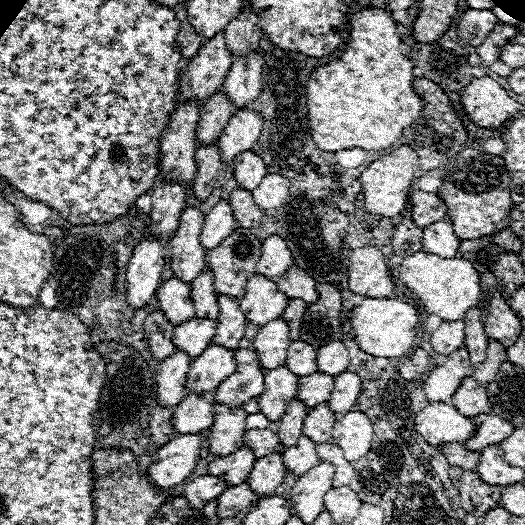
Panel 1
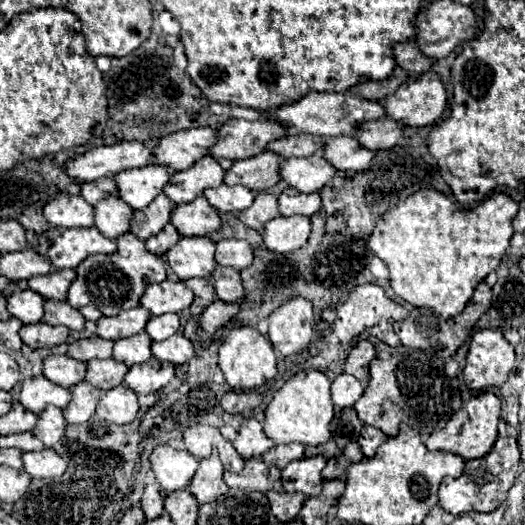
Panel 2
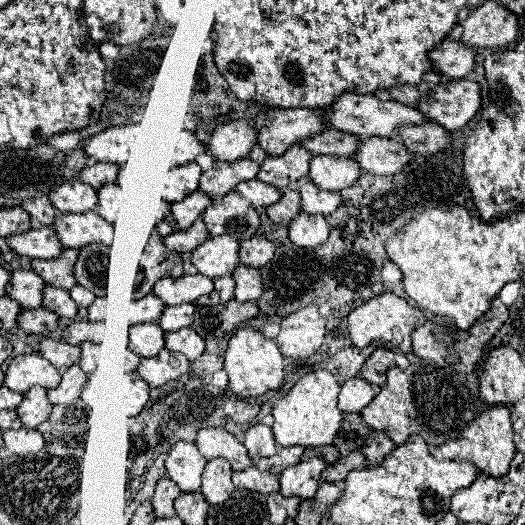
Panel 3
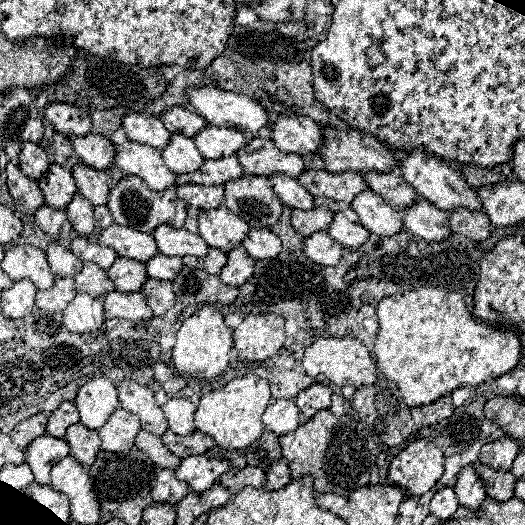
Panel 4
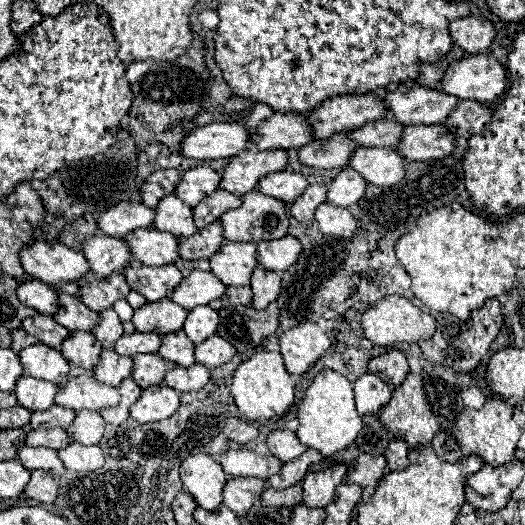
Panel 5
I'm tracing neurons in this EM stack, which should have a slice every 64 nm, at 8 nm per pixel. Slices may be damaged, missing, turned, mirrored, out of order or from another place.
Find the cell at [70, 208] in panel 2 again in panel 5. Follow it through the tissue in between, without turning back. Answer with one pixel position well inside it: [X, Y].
[120, 220]

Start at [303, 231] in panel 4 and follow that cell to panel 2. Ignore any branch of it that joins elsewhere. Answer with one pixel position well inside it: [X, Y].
[265, 207]

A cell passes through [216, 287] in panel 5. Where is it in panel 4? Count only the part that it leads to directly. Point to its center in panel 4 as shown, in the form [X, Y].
[180, 242]

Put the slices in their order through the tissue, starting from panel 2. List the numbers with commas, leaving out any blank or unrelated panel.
2, 3, 4, 1, 5

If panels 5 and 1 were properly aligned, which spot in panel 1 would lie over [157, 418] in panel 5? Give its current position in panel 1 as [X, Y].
[370, 436]

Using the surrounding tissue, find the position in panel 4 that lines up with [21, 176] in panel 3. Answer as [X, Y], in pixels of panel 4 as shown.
[102, 79]

